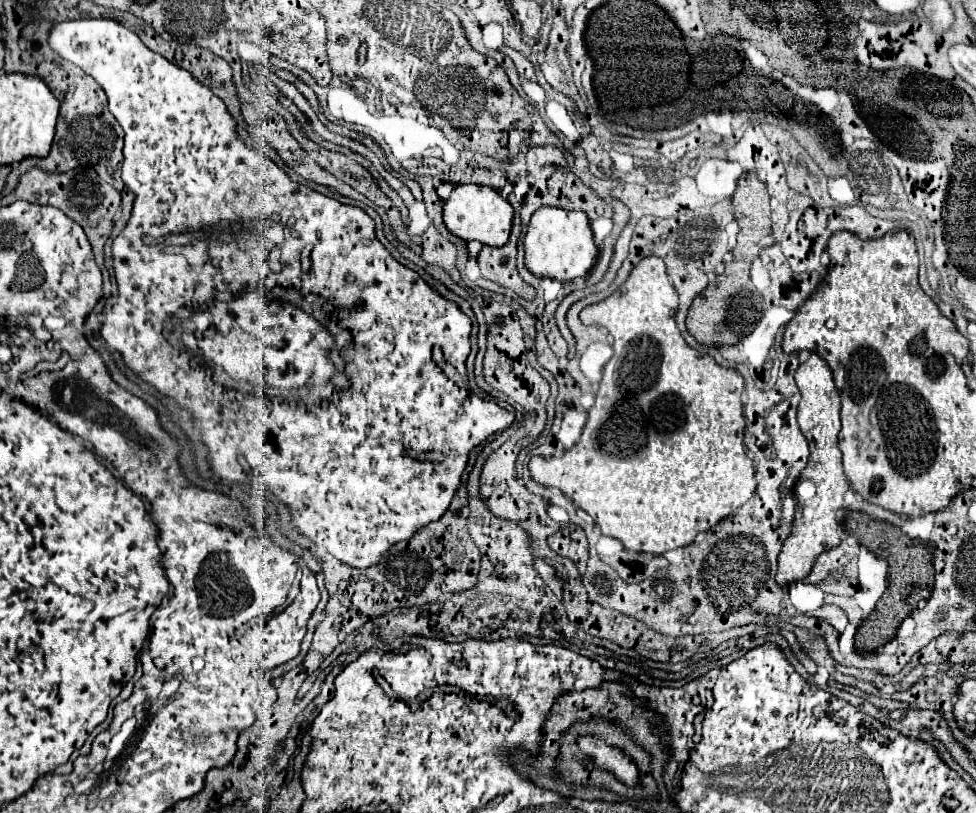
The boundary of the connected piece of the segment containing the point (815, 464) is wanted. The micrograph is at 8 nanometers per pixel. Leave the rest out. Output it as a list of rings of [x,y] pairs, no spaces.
[[[811,354],[805,364],[801,364],[795,372],[795,382],[801,392],[801,402],[797,408],[797,422],[803,432],[803,436],[809,442],[811,454],[805,470],[801,472],[797,486],[795,486],[795,520],[793,520],[793,532],[783,544],[783,550],[779,554],[779,570],[777,570],[777,584],[781,588],[789,586],[791,582],[805,580],[819,558],[819,554],[839,546],[839,524],[835,520],[835,512],[843,504],[843,494],[849,490],[843,464],[841,464],[841,450],[837,446],[837,434],[841,428],[839,410],[841,410],[841,398],[833,384],[831,370],[827,364],[817,356]]]

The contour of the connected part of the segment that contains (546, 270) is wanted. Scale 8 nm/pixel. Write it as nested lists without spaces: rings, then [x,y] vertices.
[[[539,208],[531,216],[523,246],[527,270],[537,278],[551,278],[559,282],[585,278],[597,258],[597,246],[587,216],[583,212],[567,212],[563,208]]]

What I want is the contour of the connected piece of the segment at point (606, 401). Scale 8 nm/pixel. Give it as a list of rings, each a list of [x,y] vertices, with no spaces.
[[[647,256],[643,258],[633,272],[629,274],[629,278],[621,284],[621,288],[611,294],[607,300],[597,302],[587,306],[581,312],[581,322],[591,326],[605,326],[611,336],[613,336],[613,358],[607,362],[605,372],[603,372],[603,380],[595,398],[593,408],[589,410],[589,418],[587,424],[583,428],[581,440],[567,450],[563,456],[559,458],[541,458],[541,456],[533,456],[529,462],[529,470],[531,470],[531,478],[543,486],[551,486],[561,490],[567,498],[571,498],[581,510],[585,510],[595,524],[601,528],[601,534],[617,538],[623,542],[623,546],[627,550],[635,550],[635,552],[649,552],[649,554],[665,554],[667,550],[673,548],[683,548],[687,544],[693,542],[693,538],[699,532],[707,532],[711,530],[715,524],[719,524],[723,518],[731,516],[741,504],[745,504],[753,494],[755,494],[755,468],[753,462],[747,458],[745,450],[743,450],[743,430],[745,430],[745,420],[743,420],[743,402],[741,402],[741,394],[745,388],[745,380],[737,370],[731,368],[723,368],[719,366],[711,356],[703,356],[697,350],[689,348],[687,342],[683,340],[677,324],[675,324],[675,314],[677,312],[677,292],[673,288],[673,284],[667,278],[665,272],[665,262],[657,256]]]

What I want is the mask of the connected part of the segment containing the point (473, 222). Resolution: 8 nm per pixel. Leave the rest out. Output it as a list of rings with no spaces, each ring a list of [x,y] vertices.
[[[461,184],[453,190],[451,198],[443,204],[443,222],[447,230],[465,242],[477,240],[487,246],[503,246],[511,232],[511,220],[513,220],[511,204],[505,198],[501,198],[497,190],[489,186]]]

